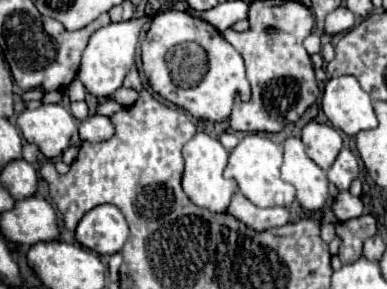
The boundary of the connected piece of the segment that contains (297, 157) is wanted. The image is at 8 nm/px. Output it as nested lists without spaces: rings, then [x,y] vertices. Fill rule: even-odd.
[[[287,137],[283,143],[281,179],[295,185],[301,207],[309,211],[321,209],[329,199],[327,173],[305,155],[299,137]]]

